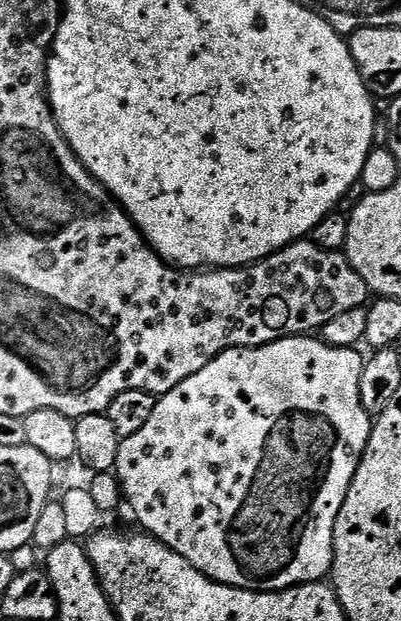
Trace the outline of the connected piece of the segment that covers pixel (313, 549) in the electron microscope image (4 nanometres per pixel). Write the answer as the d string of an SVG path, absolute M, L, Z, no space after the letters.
M317 336L280 338L266 346L244 346L241 350L224 350L215 360L211 360L211 364L207 364L207 368L195 372L195 376L187 376L187 380L183 380L183 384L171 388L171 392L160 395L155 404L155 412L151 412L151 420L147 420L147 424L143 424L143 428L139 428L139 432L135 432L135 436L122 438L119 444L119 456L117 457L117 465L115 467L117 481L121 483L124 501L127 503L127 506L133 509L133 514L137 517L138 524L141 525L138 527L144 533L158 538L167 548L179 552L179 556L183 556L183 560L187 560L192 566L199 568L199 572L203 572L203 576L207 576L219 584L227 584L235 588L243 588L244 590L289 590L293 586L302 586L308 582L320 582L328 579L333 569L333 537L335 536L337 517L343 508L343 500L351 488L351 480L355 480L355 472L359 468L361 457L365 454L369 437L373 431L374 419L365 410L360 396L360 386L366 364L366 359L363 355L361 356L361 352L357 348L352 350L335 348L331 344L322 342L320 337Z

